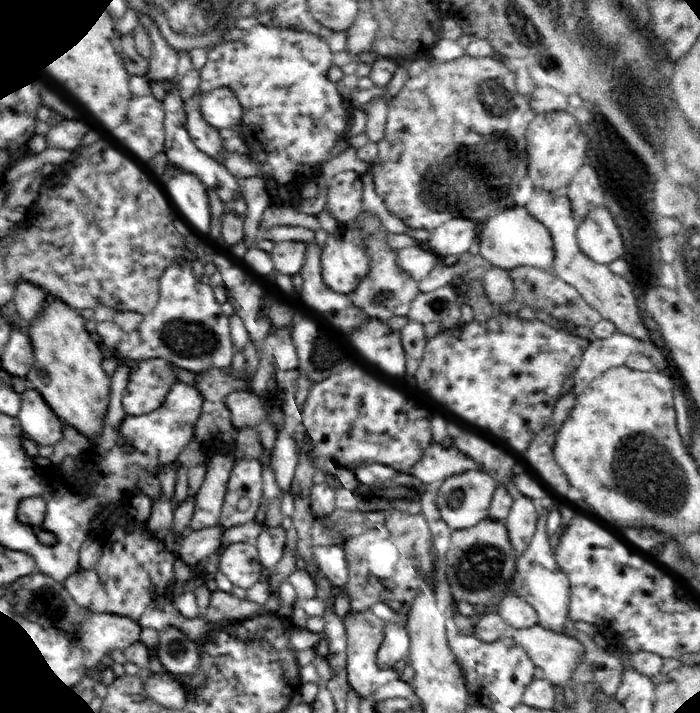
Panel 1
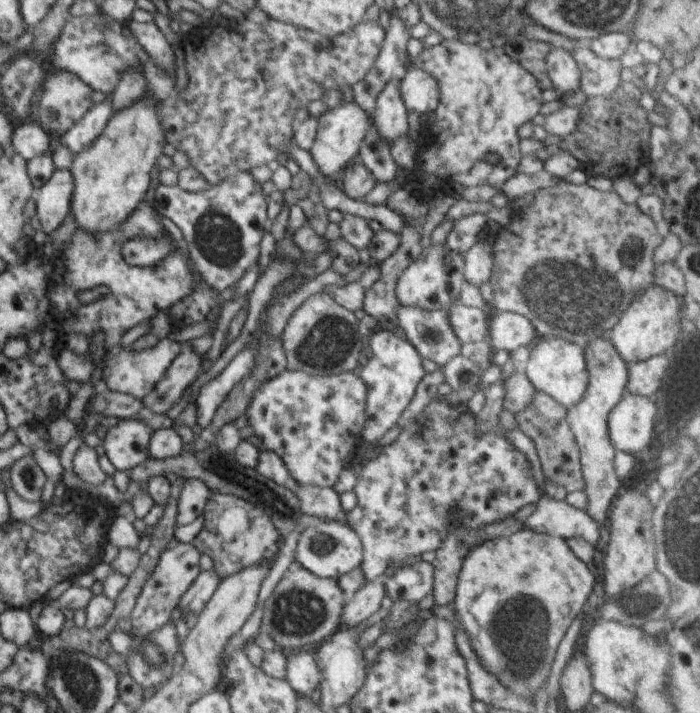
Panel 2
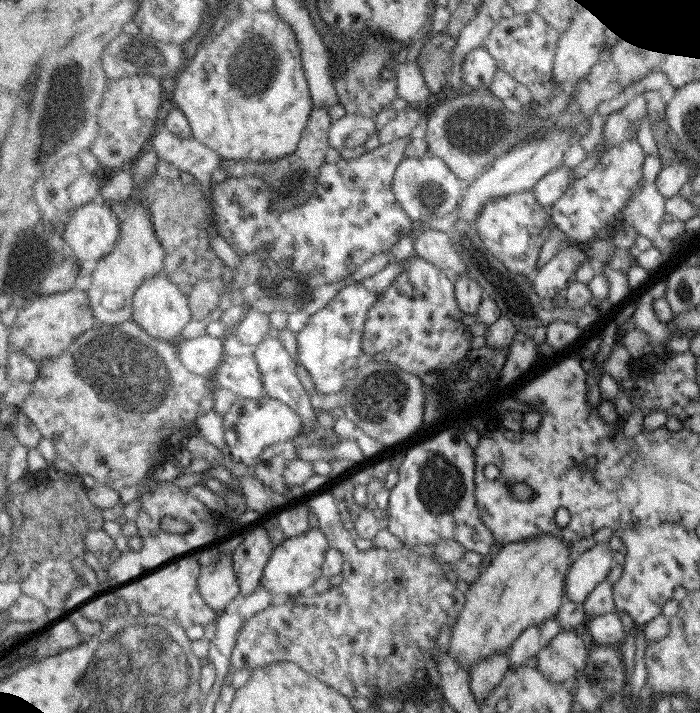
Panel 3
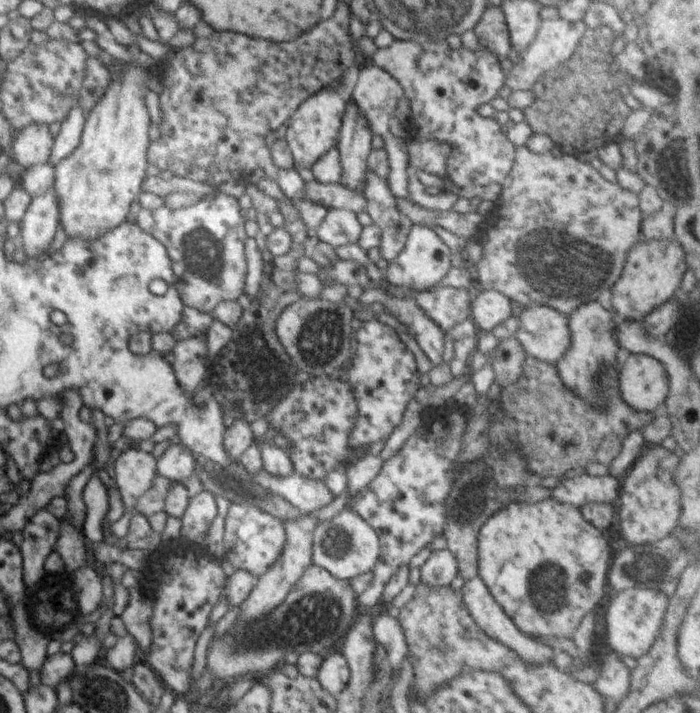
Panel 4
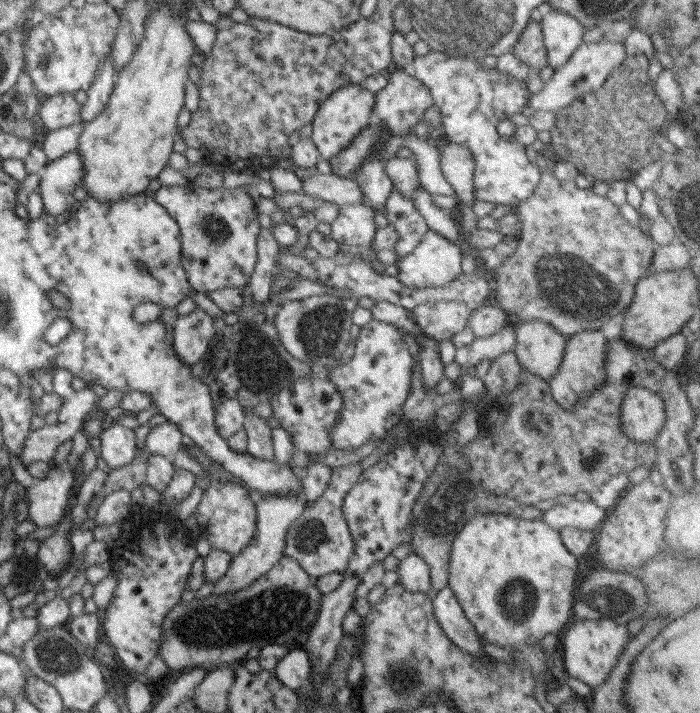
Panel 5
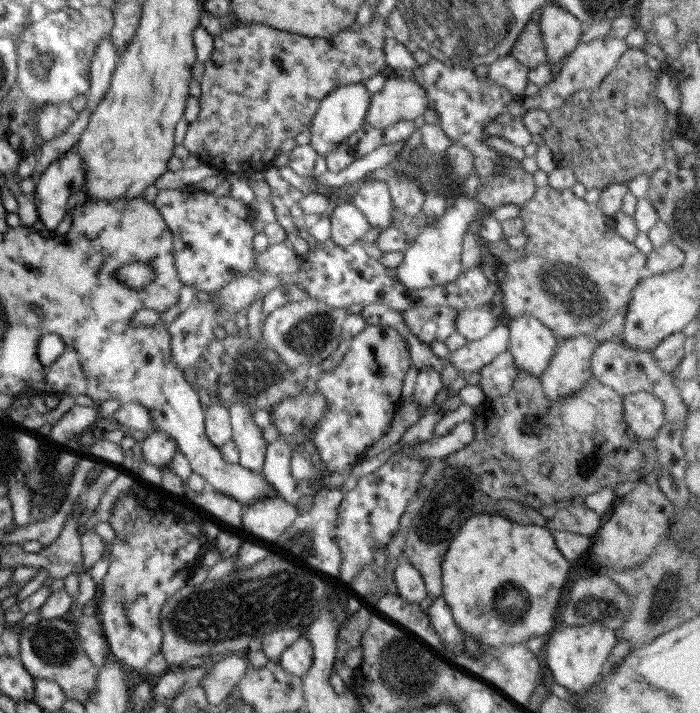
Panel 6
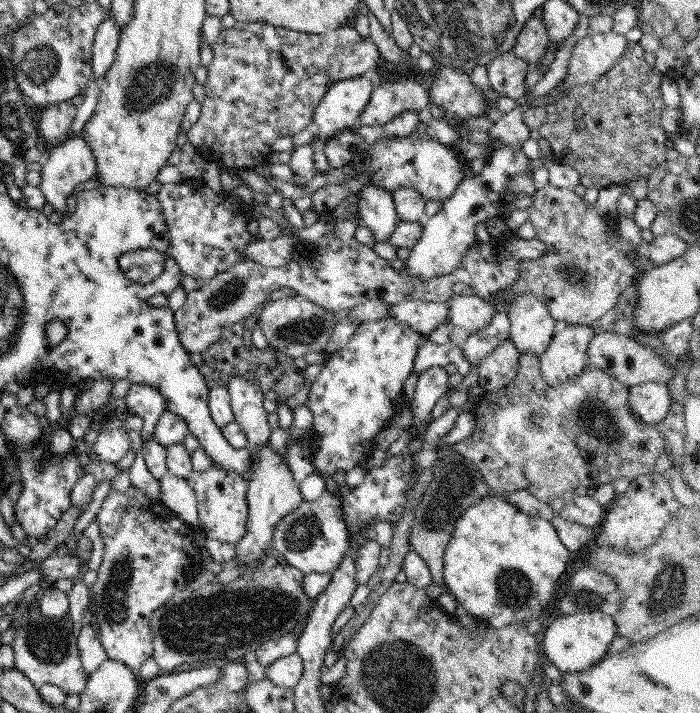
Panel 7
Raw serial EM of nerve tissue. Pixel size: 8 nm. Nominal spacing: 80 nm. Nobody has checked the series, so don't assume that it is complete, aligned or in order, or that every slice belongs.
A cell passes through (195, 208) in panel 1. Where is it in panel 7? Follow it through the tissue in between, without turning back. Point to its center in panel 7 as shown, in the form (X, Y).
(340, 109)

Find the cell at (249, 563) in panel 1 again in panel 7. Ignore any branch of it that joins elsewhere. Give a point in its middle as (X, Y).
(111, 446)

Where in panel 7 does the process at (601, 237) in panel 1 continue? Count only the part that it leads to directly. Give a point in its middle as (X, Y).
(651, 402)

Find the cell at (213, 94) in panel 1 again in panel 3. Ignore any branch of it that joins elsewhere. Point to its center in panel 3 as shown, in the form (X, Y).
(217, 585)

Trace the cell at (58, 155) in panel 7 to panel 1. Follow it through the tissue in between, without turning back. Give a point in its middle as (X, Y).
(39, 421)

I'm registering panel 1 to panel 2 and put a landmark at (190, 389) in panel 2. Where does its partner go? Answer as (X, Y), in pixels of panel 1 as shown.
(260, 478)

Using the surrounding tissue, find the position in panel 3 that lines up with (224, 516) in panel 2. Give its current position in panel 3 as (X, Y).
(520, 247)

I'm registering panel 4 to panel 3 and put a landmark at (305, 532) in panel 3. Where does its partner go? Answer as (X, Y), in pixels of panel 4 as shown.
(317, 167)

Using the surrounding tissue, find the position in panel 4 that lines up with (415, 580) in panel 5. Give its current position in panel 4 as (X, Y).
(441, 571)

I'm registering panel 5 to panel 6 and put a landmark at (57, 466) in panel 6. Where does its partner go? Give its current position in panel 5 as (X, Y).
(51, 477)

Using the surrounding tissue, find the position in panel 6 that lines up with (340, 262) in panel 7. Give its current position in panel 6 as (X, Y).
(339, 265)

